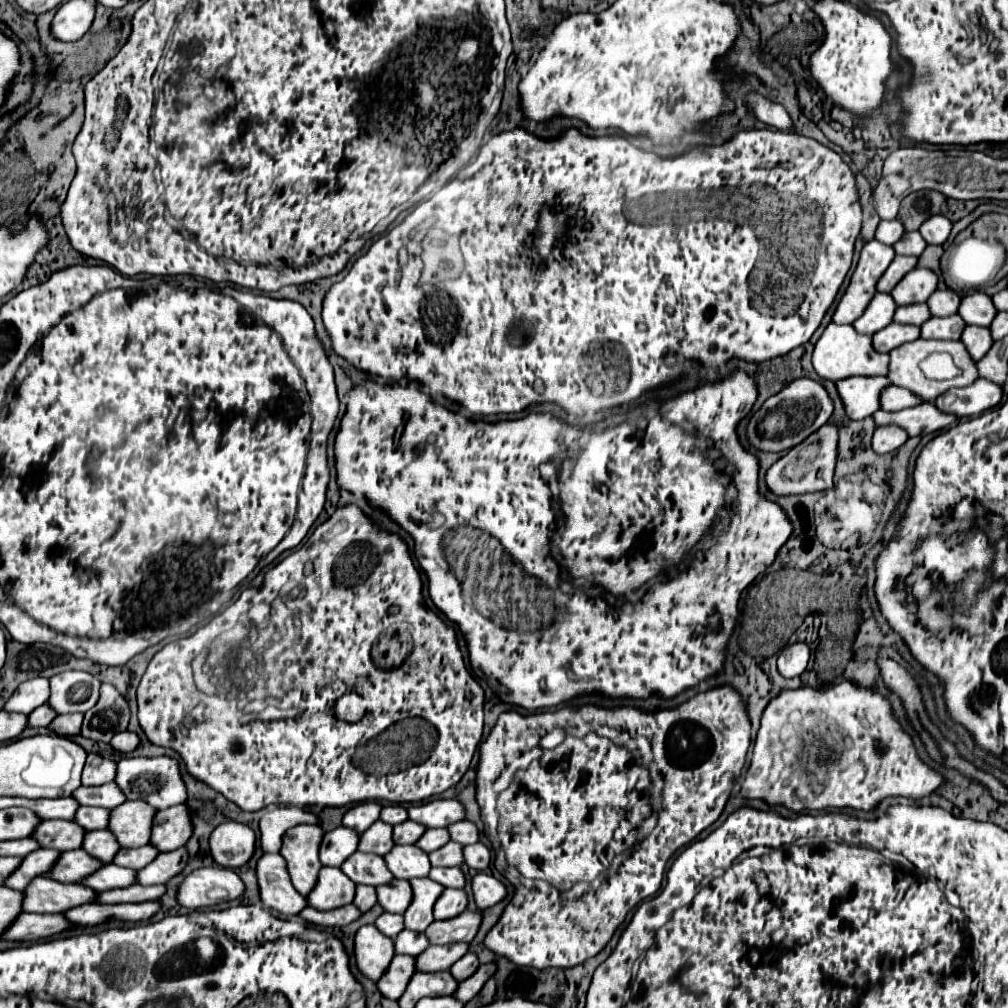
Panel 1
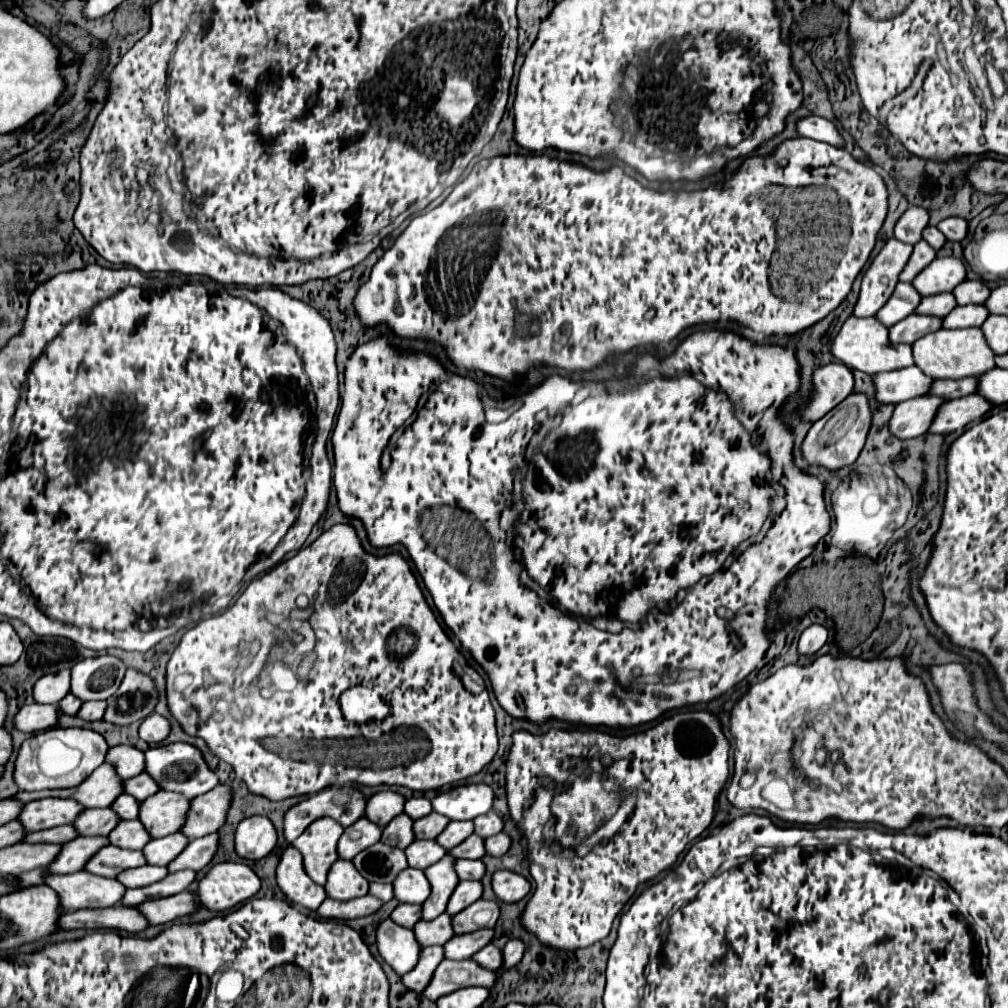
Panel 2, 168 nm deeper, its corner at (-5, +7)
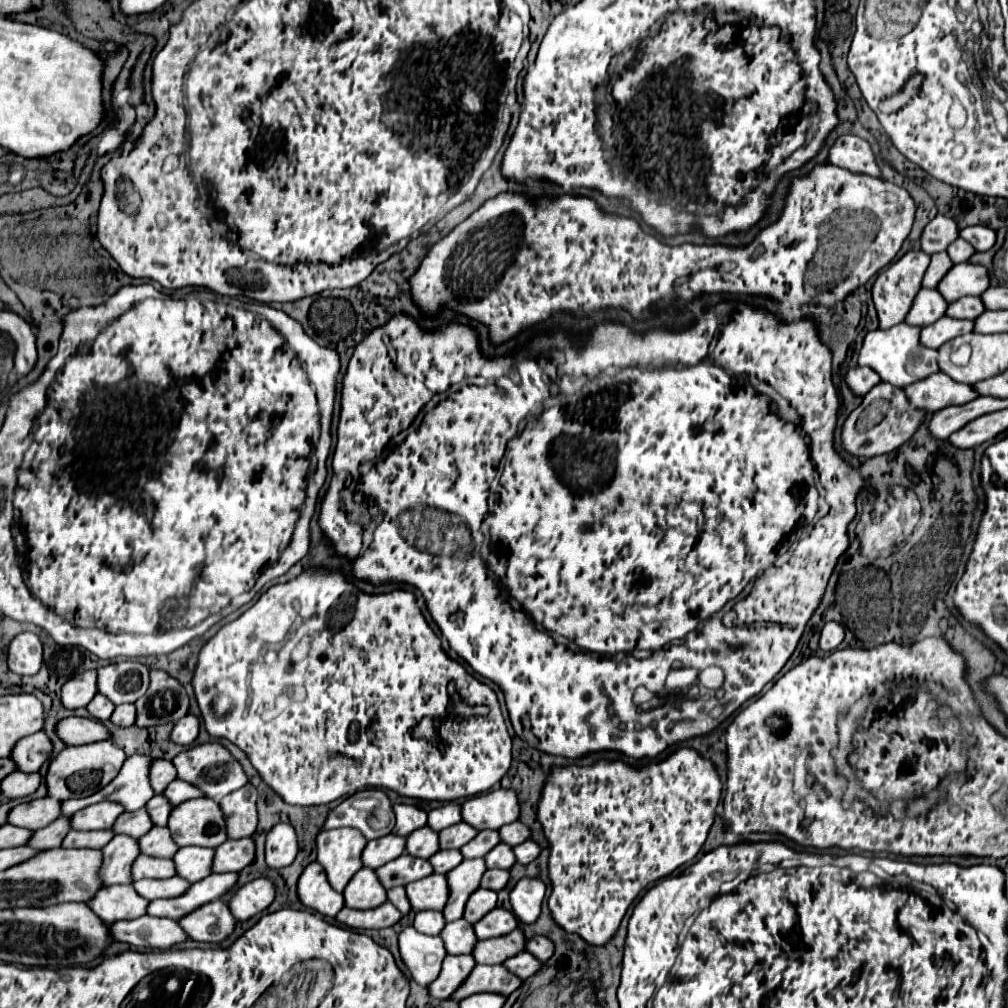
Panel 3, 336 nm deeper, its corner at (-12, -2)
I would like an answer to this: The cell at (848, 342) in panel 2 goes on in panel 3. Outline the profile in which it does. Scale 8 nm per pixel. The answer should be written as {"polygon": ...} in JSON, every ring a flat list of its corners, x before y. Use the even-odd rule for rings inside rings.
{"polygon":[[906,323,894,325,884,331,882,329,868,331,862,341,862,347,858,351,858,365,874,369,882,381,886,381,894,387,906,387,910,383,916,383,916,381,936,373,938,371,936,351,920,347,918,333,920,333,920,327,910,327]]}

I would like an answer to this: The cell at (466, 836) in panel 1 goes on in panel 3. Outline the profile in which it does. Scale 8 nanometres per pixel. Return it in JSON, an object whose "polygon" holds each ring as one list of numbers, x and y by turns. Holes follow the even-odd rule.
{"polygon":[[514,821,514,823,500,827,498,833,500,833,500,841,506,843,506,845,520,845,522,841,526,841,530,837,528,827,522,825,520,821]]}

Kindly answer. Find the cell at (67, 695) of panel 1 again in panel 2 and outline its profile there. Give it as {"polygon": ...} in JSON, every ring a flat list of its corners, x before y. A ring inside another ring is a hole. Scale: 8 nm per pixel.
{"polygon":[[115,656,85,658,73,666,71,694,85,700,107,700,121,686,127,666]]}

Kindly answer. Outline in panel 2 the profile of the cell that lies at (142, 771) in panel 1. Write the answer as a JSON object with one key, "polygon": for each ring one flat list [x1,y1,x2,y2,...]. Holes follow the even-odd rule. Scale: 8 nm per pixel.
{"polygon":[[173,742,167,746,157,746,157,748,147,750,145,752,145,764,147,764,145,772,151,774,163,790,179,792,179,794,185,794,189,798,205,794,219,784,219,776,207,766,203,754,187,742]]}

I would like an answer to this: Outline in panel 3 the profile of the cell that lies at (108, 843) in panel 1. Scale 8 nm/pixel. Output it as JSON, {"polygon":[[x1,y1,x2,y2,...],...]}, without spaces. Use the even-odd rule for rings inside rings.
{"polygon":[[152,827,152,831,138,839,138,847,144,855,164,859,170,859,178,851,178,845,172,841,168,827]]}

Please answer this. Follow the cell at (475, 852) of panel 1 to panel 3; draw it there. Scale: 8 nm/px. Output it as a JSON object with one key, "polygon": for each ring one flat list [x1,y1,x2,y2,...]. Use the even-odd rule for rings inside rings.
{"polygon":[[524,841,524,843,520,843,520,845,514,845,512,847,512,851,514,851,514,855,516,855,516,863,522,863,522,865,528,865,530,861,534,861,536,857,538,857,538,853,540,853,540,847,534,843,534,841]]}

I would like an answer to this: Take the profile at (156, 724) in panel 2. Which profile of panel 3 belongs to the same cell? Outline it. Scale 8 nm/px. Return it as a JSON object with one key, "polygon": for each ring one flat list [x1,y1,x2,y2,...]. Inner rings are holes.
{"polygon":[[186,715,186,717,182,717,176,725,174,725,174,729,170,731,172,733,172,743,180,743,180,745,190,745,194,739,196,739,196,735,198,735,198,719,194,717,194,715]]}

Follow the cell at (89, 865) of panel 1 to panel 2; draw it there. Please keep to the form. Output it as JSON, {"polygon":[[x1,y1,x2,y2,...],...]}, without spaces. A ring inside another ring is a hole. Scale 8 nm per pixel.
{"polygon":[[105,846,87,862,85,870,89,870,91,874,97,874,97,876,117,878,119,872,123,872,127,868,145,866,145,864,147,864,147,860,141,852,123,850,117,846]]}

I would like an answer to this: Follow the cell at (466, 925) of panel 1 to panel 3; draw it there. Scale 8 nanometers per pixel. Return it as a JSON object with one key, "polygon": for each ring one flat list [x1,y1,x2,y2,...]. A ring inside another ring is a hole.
{"polygon":[[496,907,490,913,486,913,476,925,474,925,474,933,478,939,490,939,490,937,500,937,500,935,508,935,510,931,516,929,516,917,502,909]]}

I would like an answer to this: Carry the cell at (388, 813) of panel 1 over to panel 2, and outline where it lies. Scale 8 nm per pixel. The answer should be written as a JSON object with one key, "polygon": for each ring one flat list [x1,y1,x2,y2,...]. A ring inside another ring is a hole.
{"polygon":[[411,798,405,804,405,814,409,814,413,820,419,820,431,812,433,812,433,808,431,808,431,802,427,798]]}

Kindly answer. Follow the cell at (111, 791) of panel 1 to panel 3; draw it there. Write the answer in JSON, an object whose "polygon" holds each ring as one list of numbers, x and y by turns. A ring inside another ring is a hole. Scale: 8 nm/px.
{"polygon":[[172,781,166,789,164,789,164,793,162,793,170,803,174,803,174,805,180,805,180,803,184,803,184,801,188,801,188,799,194,799,194,797,202,797,200,795,200,791,196,791,196,787,192,787,192,785,188,785,188,783,184,783,184,781]]}

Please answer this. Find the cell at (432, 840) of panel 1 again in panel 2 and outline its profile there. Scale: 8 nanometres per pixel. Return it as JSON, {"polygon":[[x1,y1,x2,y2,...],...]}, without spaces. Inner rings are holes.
{"polygon":[[451,822,439,836,437,842,445,848,451,850,455,846,459,846,465,838,469,838,473,834,473,822]]}

